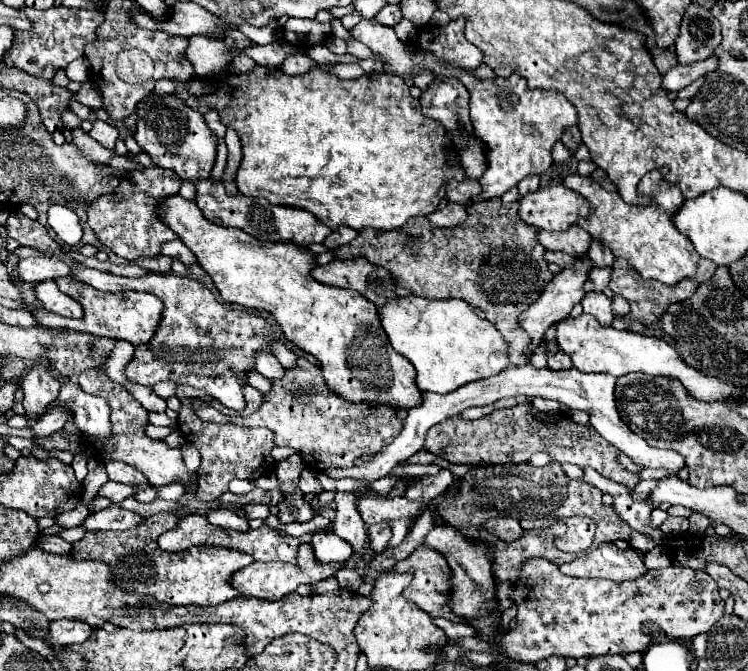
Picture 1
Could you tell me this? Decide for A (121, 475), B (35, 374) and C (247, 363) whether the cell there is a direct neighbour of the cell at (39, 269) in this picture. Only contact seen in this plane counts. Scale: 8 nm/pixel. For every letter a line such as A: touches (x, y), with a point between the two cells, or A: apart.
A: apart
B: apart
C: touches (60, 259)

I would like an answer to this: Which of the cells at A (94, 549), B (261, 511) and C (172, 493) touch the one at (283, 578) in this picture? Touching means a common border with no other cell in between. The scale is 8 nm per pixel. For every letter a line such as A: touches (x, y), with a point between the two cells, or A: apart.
A: touches (232, 576)
B: apart
C: apart

